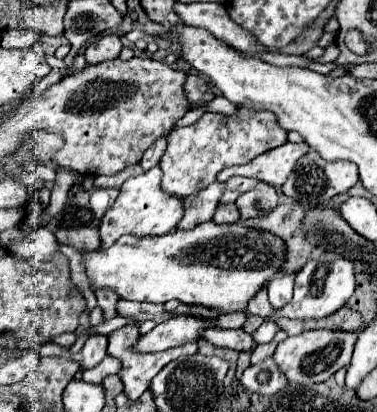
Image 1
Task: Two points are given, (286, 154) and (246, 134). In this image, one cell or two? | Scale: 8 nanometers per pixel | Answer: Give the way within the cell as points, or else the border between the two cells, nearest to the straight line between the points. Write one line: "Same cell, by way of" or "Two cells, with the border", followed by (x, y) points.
Two cells, with the border (245, 165), (245, 163), (249, 163), (249, 161), (258, 157), (261, 153), (270, 151), (275, 147), (280, 147), (288, 142)

